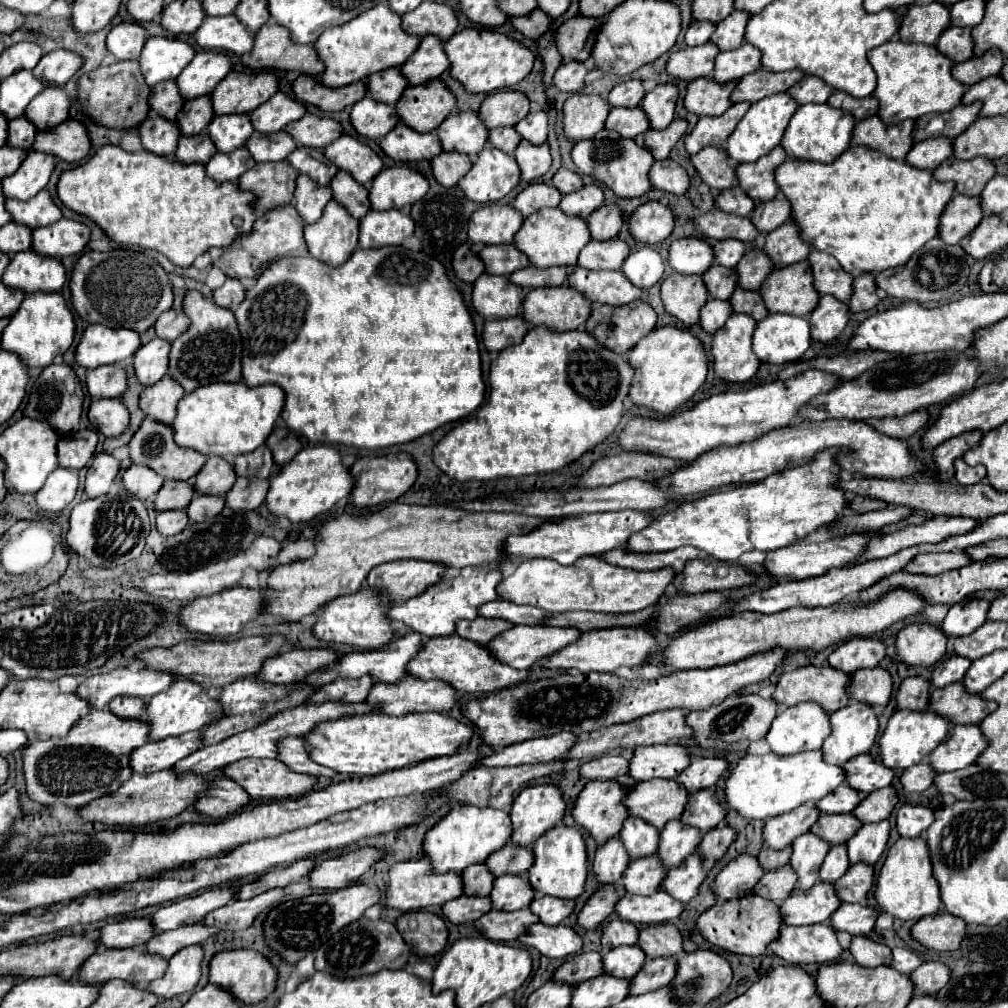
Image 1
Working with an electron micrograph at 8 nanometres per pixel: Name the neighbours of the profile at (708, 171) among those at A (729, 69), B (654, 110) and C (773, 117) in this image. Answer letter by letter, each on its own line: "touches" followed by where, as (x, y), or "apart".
A: apart
B: apart
C: touches (728, 157)

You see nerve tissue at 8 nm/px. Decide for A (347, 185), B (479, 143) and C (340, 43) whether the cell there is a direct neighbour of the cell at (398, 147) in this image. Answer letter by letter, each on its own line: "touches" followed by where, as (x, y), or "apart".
A: apart
B: touches (439, 140)
C: apart

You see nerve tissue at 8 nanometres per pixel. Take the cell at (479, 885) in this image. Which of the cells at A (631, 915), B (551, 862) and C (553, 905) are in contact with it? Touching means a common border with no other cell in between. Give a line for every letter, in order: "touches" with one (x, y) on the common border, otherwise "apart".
A: apart
B: apart
C: apart

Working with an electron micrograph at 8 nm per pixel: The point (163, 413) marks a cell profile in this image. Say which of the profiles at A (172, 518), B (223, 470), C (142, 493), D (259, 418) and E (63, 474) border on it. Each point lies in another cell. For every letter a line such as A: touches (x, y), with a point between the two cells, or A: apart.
A: apart
B: apart
C: apart
D: touches (176, 408)
E: apart

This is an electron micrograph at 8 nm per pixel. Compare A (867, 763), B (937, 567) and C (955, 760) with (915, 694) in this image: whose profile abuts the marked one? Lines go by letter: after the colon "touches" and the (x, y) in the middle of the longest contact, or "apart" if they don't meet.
A: apart
B: apart
C: apart

